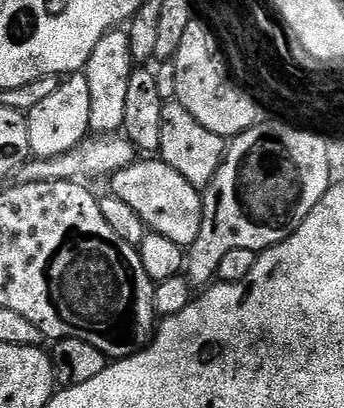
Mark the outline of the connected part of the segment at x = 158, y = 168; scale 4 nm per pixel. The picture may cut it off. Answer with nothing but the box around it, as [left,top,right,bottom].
[108,160,203,248]

